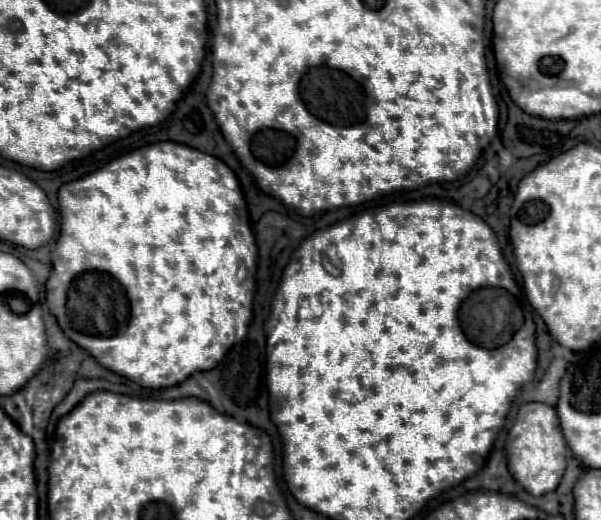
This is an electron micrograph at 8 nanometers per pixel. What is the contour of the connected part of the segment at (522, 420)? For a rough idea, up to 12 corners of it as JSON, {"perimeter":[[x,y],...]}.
{"perimeter":[[520,407],[506,443],[512,477],[532,495],[558,487],[566,439],[556,409]]}

